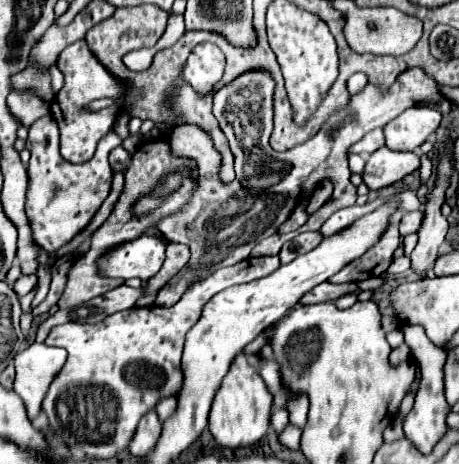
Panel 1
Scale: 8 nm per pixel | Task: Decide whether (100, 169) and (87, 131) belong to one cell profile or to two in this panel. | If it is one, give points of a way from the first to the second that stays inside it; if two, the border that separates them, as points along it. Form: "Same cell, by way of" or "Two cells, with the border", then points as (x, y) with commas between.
Two cells, with the border (51, 114), (59, 125), (60, 153), (66, 161), (73, 164), (85, 163), (92, 159), (102, 137), (113, 130)

